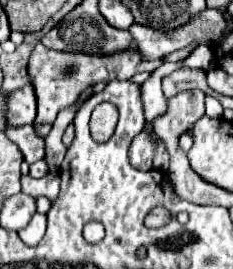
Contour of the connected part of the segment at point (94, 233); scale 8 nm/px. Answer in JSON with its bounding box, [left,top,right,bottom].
[82,222,104,244]

